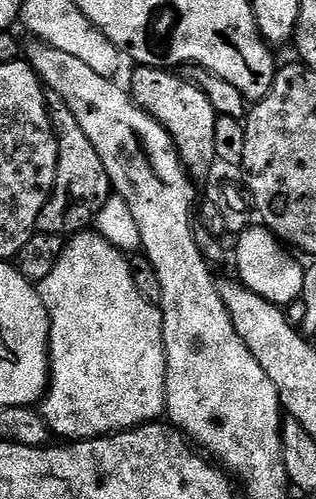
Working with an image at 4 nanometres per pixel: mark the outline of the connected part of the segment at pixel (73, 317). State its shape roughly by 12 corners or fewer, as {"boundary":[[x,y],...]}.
{"boundary":[[94,230],[37,285],[63,441],[167,409],[163,312]]}

